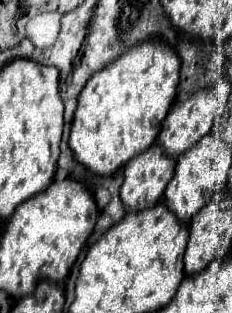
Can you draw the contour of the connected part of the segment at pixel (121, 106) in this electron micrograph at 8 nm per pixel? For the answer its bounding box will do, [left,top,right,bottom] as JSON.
[69,42,181,176]

